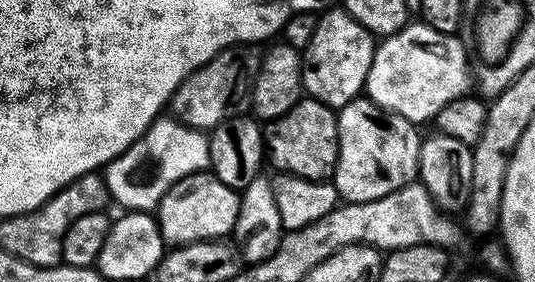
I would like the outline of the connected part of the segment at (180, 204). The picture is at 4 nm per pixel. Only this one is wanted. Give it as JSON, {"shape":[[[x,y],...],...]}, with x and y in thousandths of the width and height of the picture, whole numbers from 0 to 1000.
{"shape":[[[389,603],[364,610],[333,645],[325,645],[325,660],[318,660],[318,674],[310,674],[310,688],[299,706],[297,738],[290,741],[288,752],[292,791],[299,798],[299,826],[307,855],[316,869],[335,872],[338,865],[361,865],[364,851],[393,851],[406,830],[432,826],[437,809],[437,752],[432,734],[428,741],[419,738],[426,723],[419,691],[422,691],[419,656],[413,652],[411,635],[402,617]]]}

